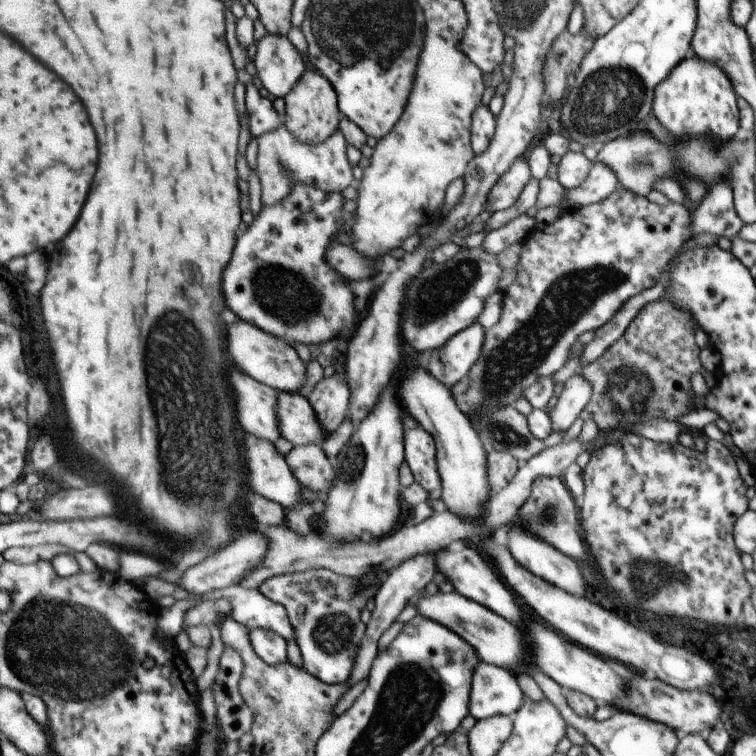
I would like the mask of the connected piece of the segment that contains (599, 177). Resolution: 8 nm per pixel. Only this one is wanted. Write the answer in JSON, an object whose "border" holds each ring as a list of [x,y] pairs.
{"border":[[[592,162],[587,177],[579,186],[573,190],[563,192],[563,205],[559,207],[563,211],[568,207],[588,206],[605,200],[609,194],[612,194],[618,187],[617,178],[611,172],[607,164],[601,162]]]}

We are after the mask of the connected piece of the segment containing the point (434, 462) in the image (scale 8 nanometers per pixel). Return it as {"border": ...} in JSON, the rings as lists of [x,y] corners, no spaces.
{"border":[[[419,426],[406,432],[406,464],[413,481],[425,492],[442,488],[438,472],[437,442]]]}

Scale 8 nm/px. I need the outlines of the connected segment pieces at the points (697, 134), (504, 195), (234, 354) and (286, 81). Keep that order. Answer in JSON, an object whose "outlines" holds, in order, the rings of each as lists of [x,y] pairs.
{"outlines":[[[[691,53],[682,62],[658,85],[652,116],[677,138],[677,143],[693,139],[730,143],[739,127],[737,94],[730,78],[717,65],[691,58]]],[[[523,156],[511,162],[511,166],[501,174],[498,182],[490,190],[490,196],[486,202],[486,211],[496,211],[510,208],[515,200],[518,200],[521,190],[529,181],[531,172]]],[[[242,319],[231,323],[227,331],[228,348],[231,352],[229,359],[233,360],[238,369],[278,392],[299,393],[299,388],[301,390],[307,378],[307,363],[293,345]]],[[[269,33],[256,44],[254,63],[266,93],[282,99],[294,91],[310,67],[288,36]]]]}

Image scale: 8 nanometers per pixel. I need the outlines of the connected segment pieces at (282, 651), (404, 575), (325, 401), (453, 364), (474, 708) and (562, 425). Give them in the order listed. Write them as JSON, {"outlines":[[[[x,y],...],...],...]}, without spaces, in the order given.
{"outlines":[[[[255,628],[250,632],[251,643],[257,655],[271,666],[287,660],[287,640],[271,630]]],[[[435,553],[417,554],[405,562],[401,562],[397,568],[385,574],[385,580],[377,588],[373,596],[374,607],[369,614],[369,620],[365,622],[366,631],[362,643],[358,647],[358,655],[355,656],[354,669],[351,672],[350,679],[347,680],[349,686],[368,678],[371,664],[374,663],[375,656],[378,655],[377,640],[385,630],[393,624],[397,614],[406,607],[411,598],[415,598],[424,592],[425,586],[432,581],[433,575],[437,572],[435,566]]],[[[337,375],[323,377],[307,393],[306,398],[314,406],[319,422],[327,430],[327,435],[347,417],[348,394],[347,382]]],[[[476,321],[461,332],[453,334],[437,350],[431,350],[431,359],[426,371],[437,382],[450,388],[463,376],[468,375],[474,367],[482,353],[484,339],[485,330]]],[[[480,662],[470,686],[469,714],[475,721],[512,716],[525,702],[517,678],[506,669]]],[[[575,373],[567,378],[555,406],[547,409],[552,431],[564,434],[585,409],[590,396],[591,384],[581,376],[581,373]]]]}

